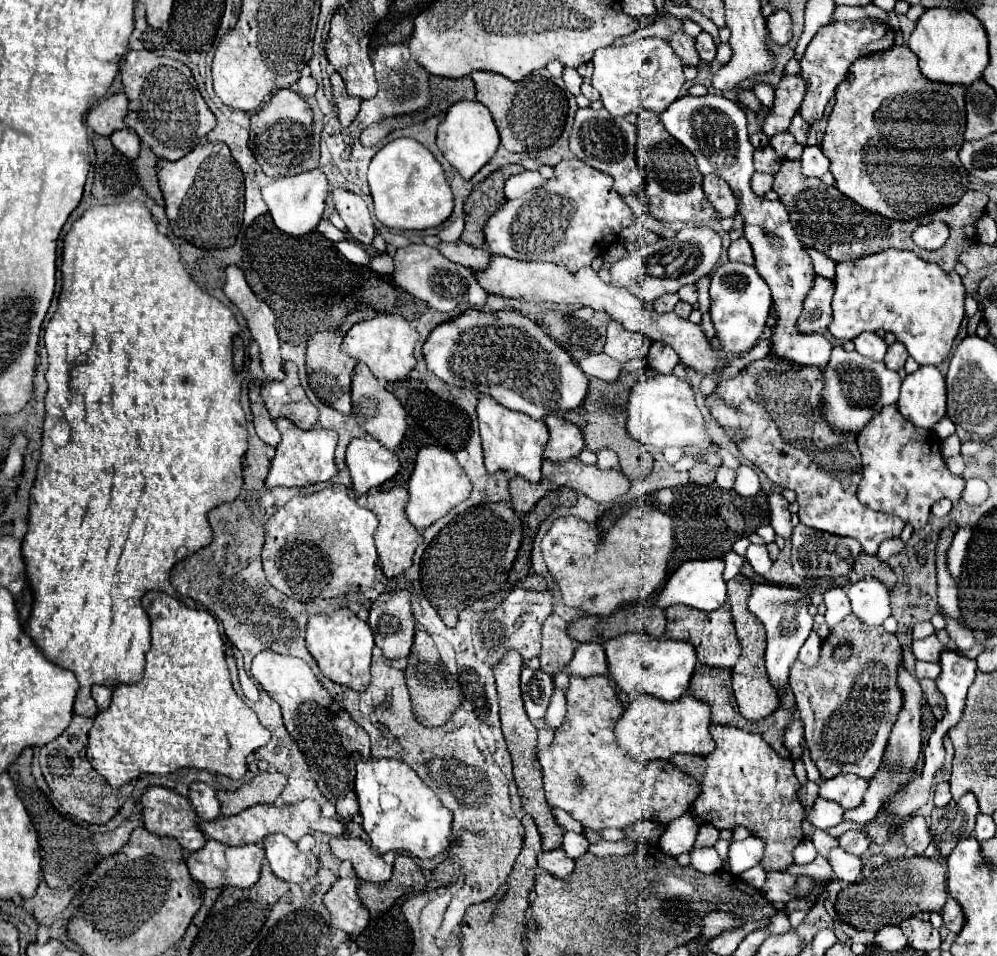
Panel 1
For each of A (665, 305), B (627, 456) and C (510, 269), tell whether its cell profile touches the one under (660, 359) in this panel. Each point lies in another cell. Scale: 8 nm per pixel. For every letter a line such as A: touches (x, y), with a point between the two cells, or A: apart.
A: apart
B: touches (652, 369)
C: touches (670, 347)

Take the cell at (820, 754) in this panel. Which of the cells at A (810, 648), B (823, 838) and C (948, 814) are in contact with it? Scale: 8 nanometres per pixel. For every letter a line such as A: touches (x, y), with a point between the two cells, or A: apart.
A: touches (817, 661)
B: apart
C: apart

